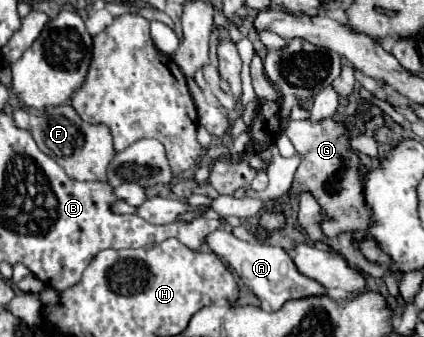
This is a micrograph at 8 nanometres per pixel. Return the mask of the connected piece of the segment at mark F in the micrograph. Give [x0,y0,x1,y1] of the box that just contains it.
[30,105,116,181]

